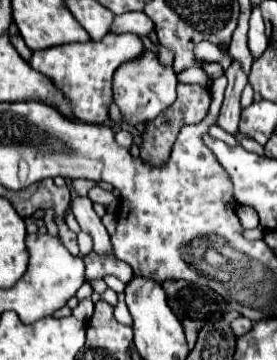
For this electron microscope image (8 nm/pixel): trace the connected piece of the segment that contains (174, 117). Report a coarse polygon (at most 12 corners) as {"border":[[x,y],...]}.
{"border":[[177,85],[177,101],[147,123],[141,159],[169,161],[181,127],[199,123],[211,93]]}

